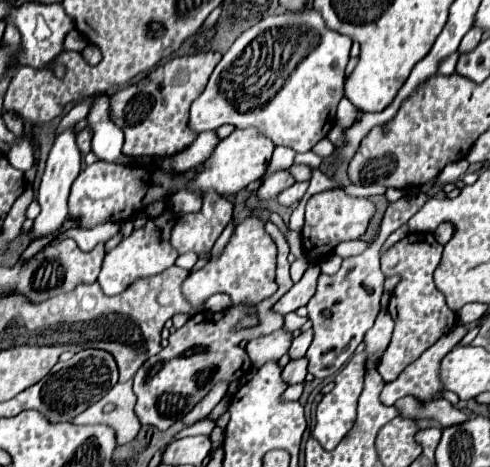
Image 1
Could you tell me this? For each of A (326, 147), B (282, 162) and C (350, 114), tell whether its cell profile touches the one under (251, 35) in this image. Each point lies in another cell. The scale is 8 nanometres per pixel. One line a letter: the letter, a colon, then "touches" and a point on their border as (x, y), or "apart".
A: touches (317, 141)
B: touches (287, 146)
C: touches (336, 109)

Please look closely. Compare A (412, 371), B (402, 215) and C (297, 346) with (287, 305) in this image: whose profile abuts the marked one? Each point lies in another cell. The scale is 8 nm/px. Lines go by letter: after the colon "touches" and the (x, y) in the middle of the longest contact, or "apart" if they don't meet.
A: apart
B: touches (314, 289)
C: apart

